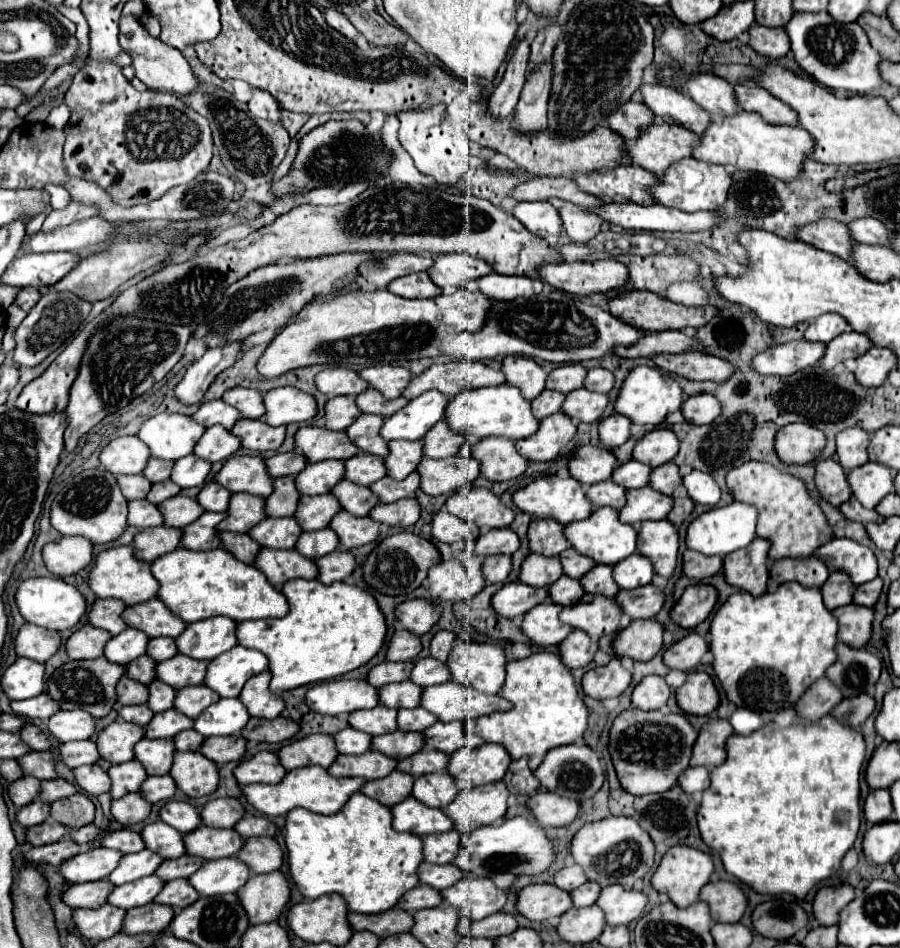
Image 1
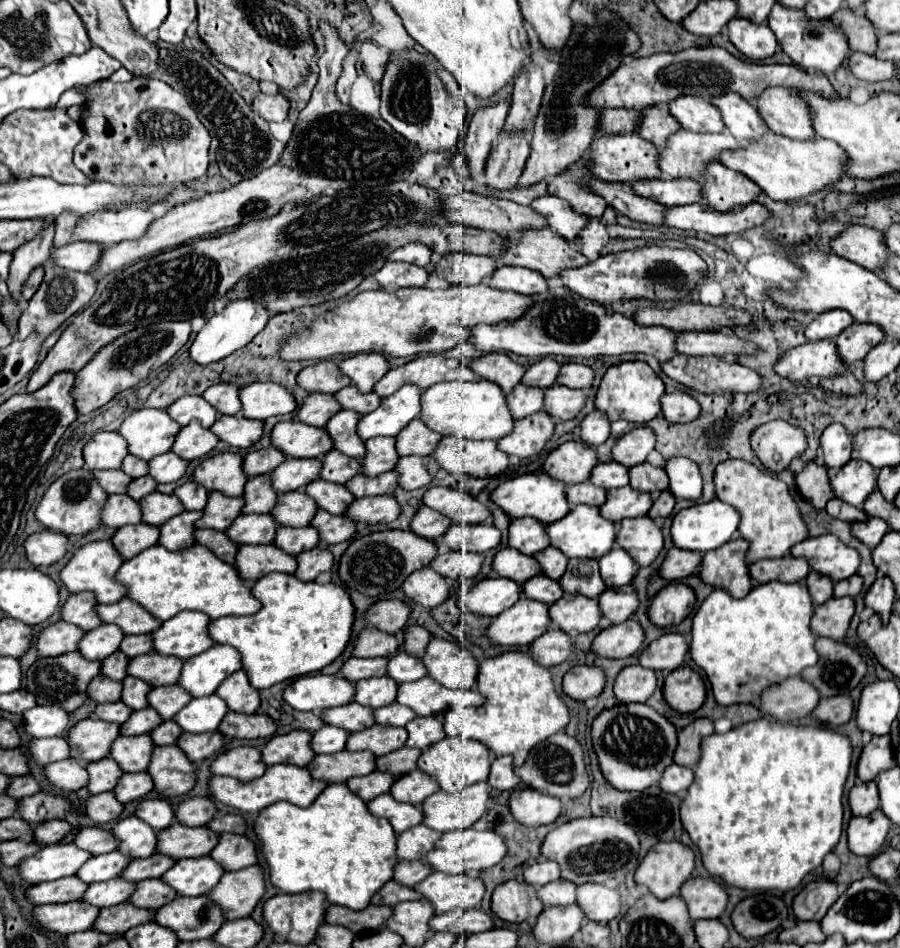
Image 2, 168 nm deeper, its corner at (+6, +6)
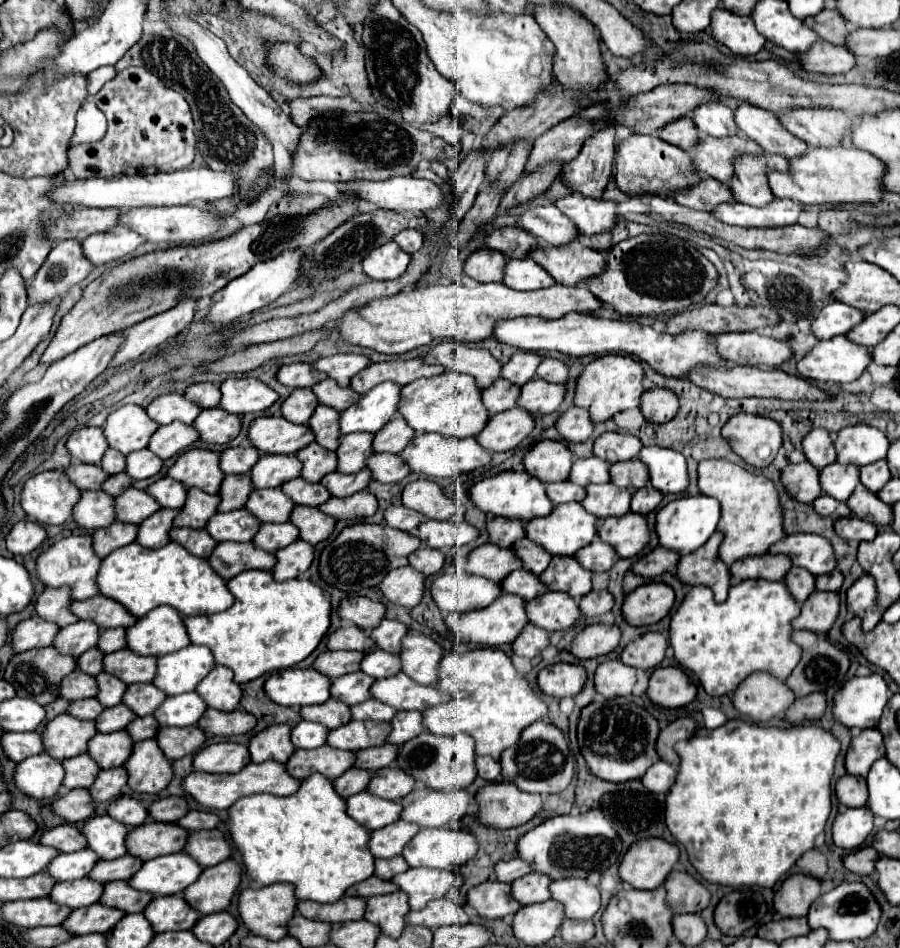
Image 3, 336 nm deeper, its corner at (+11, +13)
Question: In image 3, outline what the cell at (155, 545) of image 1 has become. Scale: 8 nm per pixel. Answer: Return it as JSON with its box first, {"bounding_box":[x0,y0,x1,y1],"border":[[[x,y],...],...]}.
{"bounding_box":[92,521,138,557],"border":[[[114,521],[108,529],[96,529],[92,539],[94,539],[94,549],[98,553],[98,557],[108,557],[112,551],[134,543],[138,537],[138,525],[132,523],[122,523],[122,521]]]}

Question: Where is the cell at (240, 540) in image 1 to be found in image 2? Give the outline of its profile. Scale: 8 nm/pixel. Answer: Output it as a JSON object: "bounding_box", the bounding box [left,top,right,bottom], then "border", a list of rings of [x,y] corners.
{"bounding_box":[193,530,237,564],"border":[[[195,530],[193,532],[193,538],[197,544],[209,548],[211,552],[215,552],[215,556],[227,564],[233,564],[235,560],[235,554],[237,554],[237,544],[233,544],[225,532],[219,532],[219,530]]]}

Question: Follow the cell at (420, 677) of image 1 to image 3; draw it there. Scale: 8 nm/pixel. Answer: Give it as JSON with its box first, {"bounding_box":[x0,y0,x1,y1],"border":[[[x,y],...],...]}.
{"bounding_box":[362,649,402,679],"border":[[[382,649],[370,651],[364,661],[362,661],[362,671],[374,679],[384,679],[384,677],[392,677],[396,673],[402,671],[402,663],[400,657]]]}

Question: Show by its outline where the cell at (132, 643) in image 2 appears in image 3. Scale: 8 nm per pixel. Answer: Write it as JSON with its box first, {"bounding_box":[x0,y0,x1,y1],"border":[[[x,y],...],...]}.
{"bounding_box":[98,627,126,653],"border":[[[122,627],[102,631],[100,641],[98,641],[98,647],[100,647],[104,653],[114,653],[114,651],[124,649],[124,647],[126,647],[126,631],[124,631]]]}

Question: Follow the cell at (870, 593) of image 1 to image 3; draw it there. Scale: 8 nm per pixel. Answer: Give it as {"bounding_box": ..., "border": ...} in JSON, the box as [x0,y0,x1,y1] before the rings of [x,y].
{"bounding_box":[816,569,844,591],"border":[[[834,569],[832,573],[816,577],[818,591],[838,591],[842,587],[842,583],[844,583],[844,575],[840,573],[840,569]]]}

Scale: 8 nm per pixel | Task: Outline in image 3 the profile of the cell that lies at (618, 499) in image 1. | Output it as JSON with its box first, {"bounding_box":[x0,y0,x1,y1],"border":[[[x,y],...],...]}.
{"bounding_box":[548,481,586,505],"border":[[[572,481],[548,483],[548,497],[552,497],[552,503],[554,505],[568,503],[568,501],[584,501],[586,489],[582,485],[572,483]]]}

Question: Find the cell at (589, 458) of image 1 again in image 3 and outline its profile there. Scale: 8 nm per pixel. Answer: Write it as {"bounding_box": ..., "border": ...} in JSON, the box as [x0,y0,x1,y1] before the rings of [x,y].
{"bounding_box":[524,441,574,483],"border":[[[540,441],[524,457],[528,473],[542,477],[544,483],[566,481],[574,463],[574,453],[560,441]]]}

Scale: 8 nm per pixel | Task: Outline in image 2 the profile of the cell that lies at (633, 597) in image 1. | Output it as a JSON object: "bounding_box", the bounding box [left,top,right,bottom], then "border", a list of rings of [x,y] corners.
{"bounding_box":[599,586,639,624],"border":[[[623,586],[623,588],[609,588],[605,590],[599,598],[601,604],[601,614],[611,622],[611,624],[621,624],[631,614],[637,610],[639,600],[637,592],[633,586]]]}

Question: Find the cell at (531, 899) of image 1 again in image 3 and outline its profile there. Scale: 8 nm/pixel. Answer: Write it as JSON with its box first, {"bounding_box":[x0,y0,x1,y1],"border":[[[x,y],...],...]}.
{"bounding_box":[468,881,522,919],"border":[[[484,881],[468,891],[468,905],[478,911],[484,919],[502,919],[516,913],[522,905],[512,897],[512,885],[502,881]]]}

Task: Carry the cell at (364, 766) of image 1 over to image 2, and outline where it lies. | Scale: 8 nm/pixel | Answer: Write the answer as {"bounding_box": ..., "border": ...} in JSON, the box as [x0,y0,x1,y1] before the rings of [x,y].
{"bounding_box":[307,750,375,782],"border":[[[341,750],[329,756],[315,756],[307,766],[309,774],[325,782],[347,782],[353,776],[365,776],[375,770],[375,756],[371,752]]]}

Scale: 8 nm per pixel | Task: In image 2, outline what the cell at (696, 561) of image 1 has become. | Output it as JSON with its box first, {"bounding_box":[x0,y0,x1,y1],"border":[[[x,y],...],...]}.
{"bounding_box":[659,548,701,580],"border":[[[671,548],[659,566],[659,576],[665,580],[681,580],[685,576],[691,576],[699,570],[701,564],[701,554],[691,552],[691,550],[681,550],[681,548]]]}

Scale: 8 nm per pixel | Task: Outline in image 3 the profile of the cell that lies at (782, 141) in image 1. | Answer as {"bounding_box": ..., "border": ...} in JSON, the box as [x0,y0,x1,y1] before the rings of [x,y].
{"bounding_box":[768,143,884,205],"border":[[[848,143],[838,147],[808,147],[804,155],[788,159],[786,171],[768,171],[768,183],[774,197],[786,197],[804,205],[874,203],[880,201],[882,171],[884,163],[880,163],[872,153]]]}

